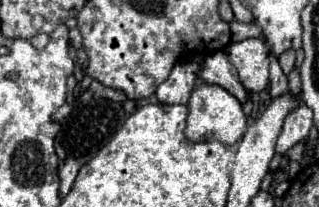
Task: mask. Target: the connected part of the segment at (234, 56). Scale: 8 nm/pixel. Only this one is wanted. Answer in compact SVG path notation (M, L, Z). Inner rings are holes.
M260 39L230 43L228 61L238 69L240 81L250 93L260 93L268 87L268 49Z

